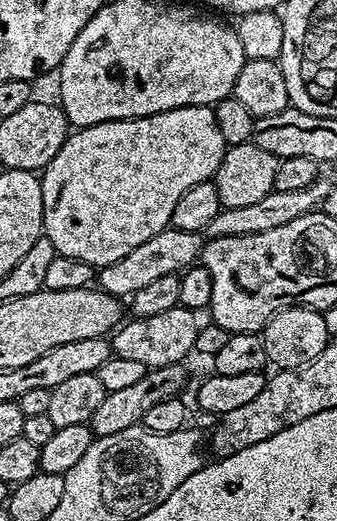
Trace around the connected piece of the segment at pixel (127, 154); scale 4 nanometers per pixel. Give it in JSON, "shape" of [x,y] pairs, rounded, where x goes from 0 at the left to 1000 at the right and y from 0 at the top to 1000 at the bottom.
{"shape":[[[593,200],[436,225],[231,244],[208,251],[175,296],[151,303],[116,338],[128,365],[128,451],[157,466],[172,491],[258,503],[279,518],[353,503],[353,495],[389,488],[401,472],[424,472],[436,457],[460,457],[460,449],[504,436],[531,380],[543,380],[567,357],[629,347],[671,282],[629,205]]]}

